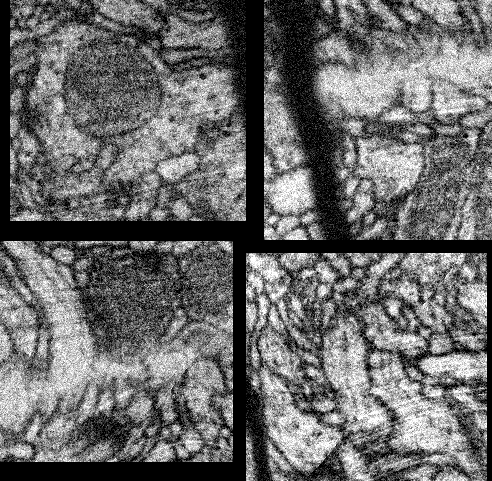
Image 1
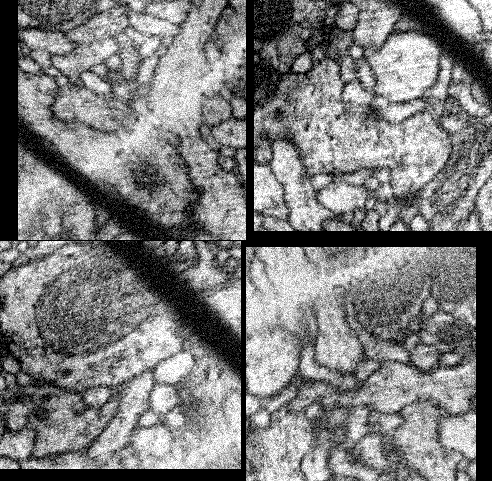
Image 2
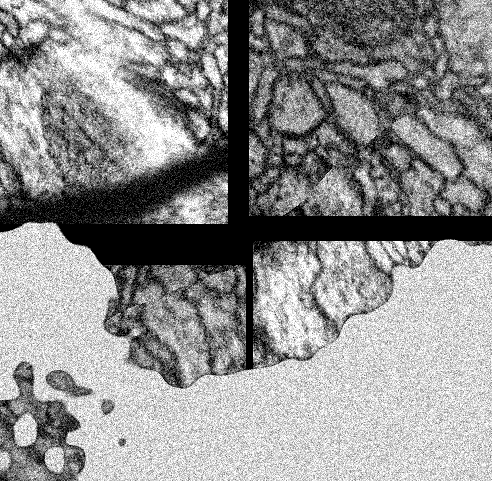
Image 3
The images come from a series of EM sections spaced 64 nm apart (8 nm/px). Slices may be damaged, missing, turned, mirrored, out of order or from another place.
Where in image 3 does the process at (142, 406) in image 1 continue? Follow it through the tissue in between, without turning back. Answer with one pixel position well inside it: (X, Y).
(402, 159)

